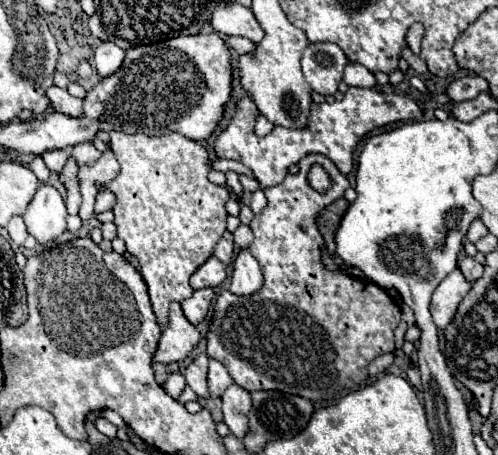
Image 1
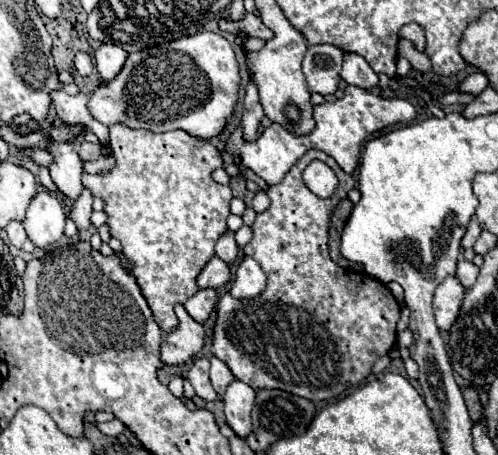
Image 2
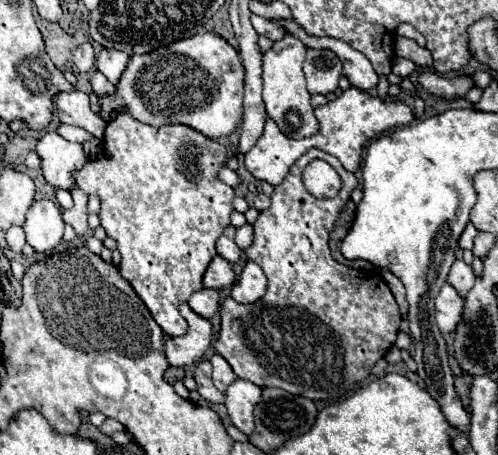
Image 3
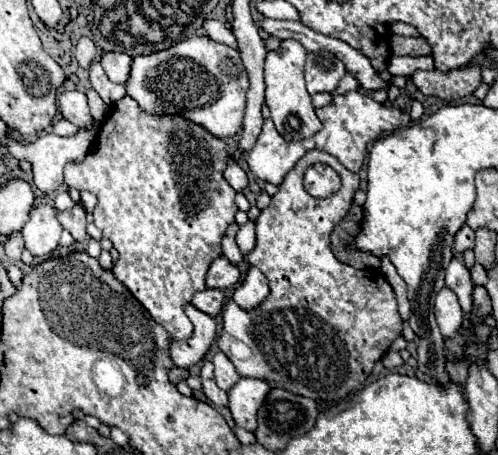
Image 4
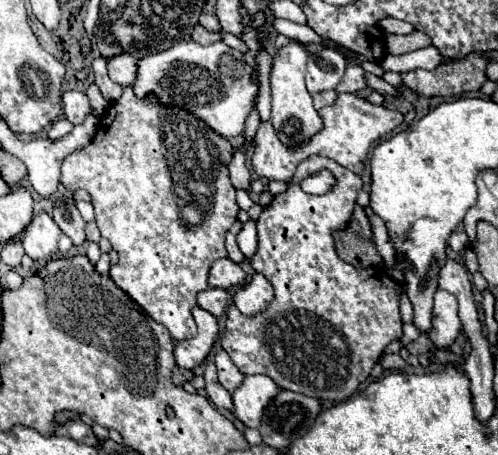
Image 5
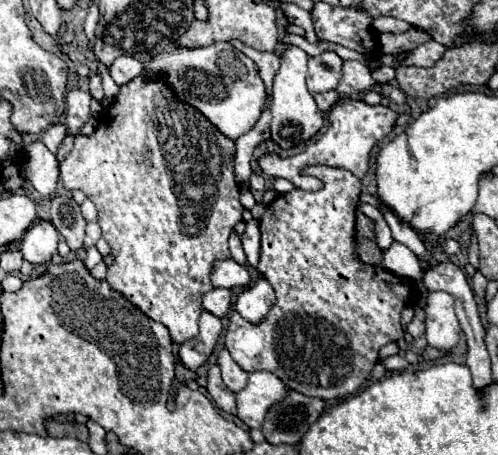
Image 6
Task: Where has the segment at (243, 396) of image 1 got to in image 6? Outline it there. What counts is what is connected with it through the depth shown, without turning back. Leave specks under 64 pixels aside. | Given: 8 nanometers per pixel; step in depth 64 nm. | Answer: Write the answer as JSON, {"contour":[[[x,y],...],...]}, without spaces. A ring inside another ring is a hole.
{"contour":[[[252,372],[244,390],[236,394],[238,418],[248,428],[262,428],[268,408],[284,396],[288,388],[270,372]]]}

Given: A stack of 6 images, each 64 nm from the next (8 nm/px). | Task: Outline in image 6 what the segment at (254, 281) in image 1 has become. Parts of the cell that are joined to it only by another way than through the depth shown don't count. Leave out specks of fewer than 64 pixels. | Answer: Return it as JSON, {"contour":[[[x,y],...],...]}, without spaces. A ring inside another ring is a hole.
{"contour":[[[258,278],[256,282],[252,282],[250,286],[246,286],[238,298],[236,298],[236,310],[240,312],[242,318],[250,320],[250,322],[260,322],[268,310],[272,308],[272,304],[276,302],[274,296],[274,288],[270,286],[270,282],[266,278]]]}

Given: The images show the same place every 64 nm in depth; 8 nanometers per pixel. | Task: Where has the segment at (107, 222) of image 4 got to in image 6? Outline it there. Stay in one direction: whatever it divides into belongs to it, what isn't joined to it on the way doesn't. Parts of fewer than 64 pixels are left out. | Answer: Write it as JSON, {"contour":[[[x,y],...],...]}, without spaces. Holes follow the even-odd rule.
{"contour":[[[136,76],[134,80],[130,80],[128,84],[120,86],[120,94],[116,96],[116,100],[98,116],[98,126],[94,130],[92,136],[76,136],[74,140],[74,148],[72,152],[60,162],[60,178],[66,190],[82,190],[96,206],[98,210],[98,224],[102,228],[102,238],[110,244],[112,254],[114,254],[114,264],[108,268],[108,276],[106,280],[110,282],[110,286],[114,290],[118,290],[120,294],[124,294],[132,304],[136,304],[148,318],[164,324],[170,330],[170,336],[174,342],[184,342],[190,340],[198,334],[198,316],[202,312],[202,294],[212,290],[210,284],[210,270],[214,266],[216,260],[224,260],[230,258],[228,252],[228,234],[232,232],[232,228],[236,226],[236,222],[242,220],[242,204],[238,200],[238,192],[240,186],[234,180],[234,142],[230,138],[226,138],[222,132],[216,130],[214,124],[210,124],[204,116],[200,116],[200,112],[196,112],[192,106],[178,102],[172,96],[172,90],[168,90],[168,86],[162,80],[154,80],[154,82],[146,82],[144,76]]]}

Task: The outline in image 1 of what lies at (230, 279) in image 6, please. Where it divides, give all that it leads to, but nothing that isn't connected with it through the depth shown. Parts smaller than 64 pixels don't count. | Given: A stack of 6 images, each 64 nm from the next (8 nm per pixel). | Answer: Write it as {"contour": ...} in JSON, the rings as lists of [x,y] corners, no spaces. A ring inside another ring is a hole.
{"contour":[[[210,256],[194,274],[192,274],[192,278],[190,278],[190,286],[194,288],[194,290],[200,290],[200,288],[216,288],[216,286],[220,286],[224,280],[226,280],[226,268],[224,268],[224,264],[218,260],[218,258],[214,258],[214,256]]]}

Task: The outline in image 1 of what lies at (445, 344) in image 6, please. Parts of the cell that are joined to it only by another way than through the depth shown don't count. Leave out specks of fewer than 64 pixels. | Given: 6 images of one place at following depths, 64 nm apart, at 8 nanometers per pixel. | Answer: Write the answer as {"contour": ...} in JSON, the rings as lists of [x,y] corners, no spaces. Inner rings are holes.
{"contour":[[[456,268],[438,284],[430,302],[430,314],[436,328],[444,330],[452,322],[452,316],[456,314],[460,300],[470,292],[470,288],[472,288],[472,282],[464,278],[460,268]]]}

